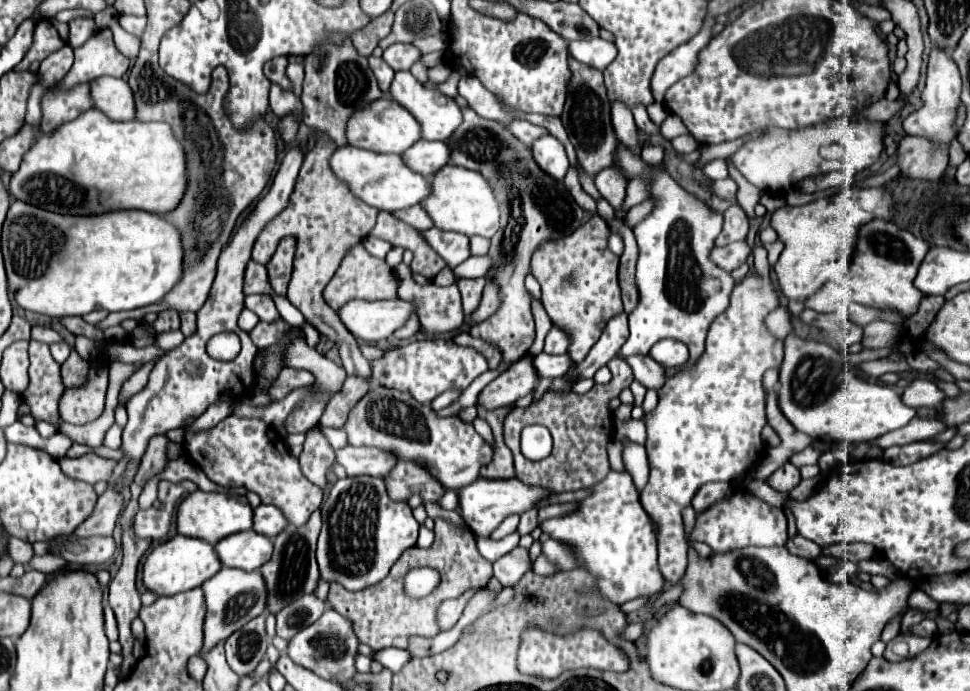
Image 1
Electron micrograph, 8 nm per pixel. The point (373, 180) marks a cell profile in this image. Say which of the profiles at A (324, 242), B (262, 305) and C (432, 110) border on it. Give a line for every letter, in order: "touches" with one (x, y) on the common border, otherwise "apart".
A: touches (345, 184)
B: apart
C: apart

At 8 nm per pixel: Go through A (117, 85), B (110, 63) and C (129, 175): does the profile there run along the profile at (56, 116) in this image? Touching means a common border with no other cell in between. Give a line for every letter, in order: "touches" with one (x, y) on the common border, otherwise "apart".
A: touches (89, 95)
B: touches (71, 87)
C: touches (66, 122)

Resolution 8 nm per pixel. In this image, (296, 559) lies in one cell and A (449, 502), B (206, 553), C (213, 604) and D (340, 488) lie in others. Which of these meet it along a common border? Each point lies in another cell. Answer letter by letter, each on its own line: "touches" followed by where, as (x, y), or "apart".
A: apart
B: apart
C: touches (266, 587)
D: touches (317, 562)

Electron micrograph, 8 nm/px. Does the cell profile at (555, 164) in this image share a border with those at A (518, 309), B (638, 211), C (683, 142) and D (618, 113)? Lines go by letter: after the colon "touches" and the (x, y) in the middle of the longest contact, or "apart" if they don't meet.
A: touches (541, 168)
B: apart
C: apart
D: apart

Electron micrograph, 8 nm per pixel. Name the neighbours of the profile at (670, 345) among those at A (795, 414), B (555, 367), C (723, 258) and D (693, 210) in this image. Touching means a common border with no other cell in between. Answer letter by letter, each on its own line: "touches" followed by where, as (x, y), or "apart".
A: apart
B: apart
C: apart
D: touches (677, 340)

